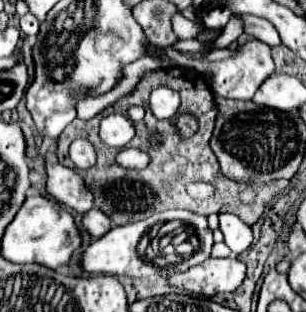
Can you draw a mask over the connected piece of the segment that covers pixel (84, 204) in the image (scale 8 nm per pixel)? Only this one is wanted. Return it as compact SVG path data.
M51 140L41 148L41 154L47 158L47 192L59 204L73 208L79 214L85 214L93 208L93 194L75 170L65 168L57 162L55 146L57 142Z

